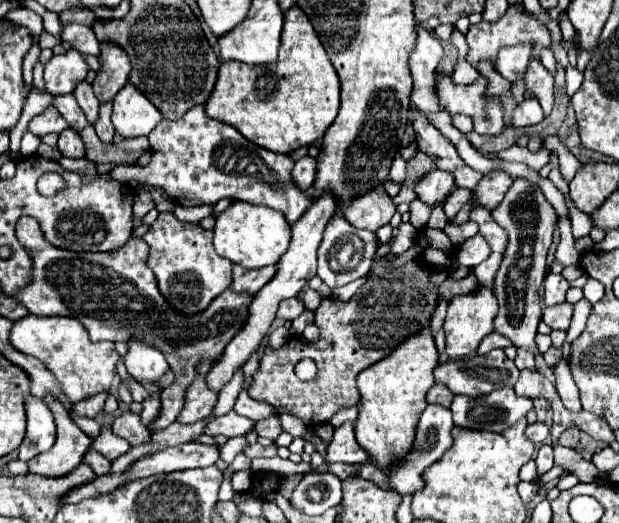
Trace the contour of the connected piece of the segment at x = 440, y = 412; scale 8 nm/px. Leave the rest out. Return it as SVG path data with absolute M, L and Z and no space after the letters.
M429 404L425 408L425 412L421 414L419 424L417 424L417 436L415 436L415 444L413 444L411 454L407 454L403 464L395 466L389 472L389 482L391 482L395 492L399 492L399 494L413 494L415 490L423 488L423 480L421 480L423 470L427 466L431 466L431 462L437 462L443 456L443 452L447 448L451 448L451 444L453 444L451 428L453 428L453 420L451 420L451 410L449 408L445 408L441 404Z

